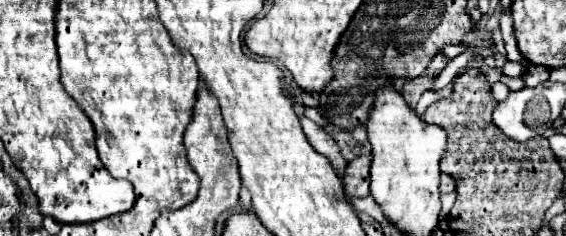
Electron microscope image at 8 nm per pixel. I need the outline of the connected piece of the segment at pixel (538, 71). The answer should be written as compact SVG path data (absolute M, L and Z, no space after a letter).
M529 66L527 74L525 74L525 86L537 86L539 82L549 80L549 70L545 70L543 66Z

